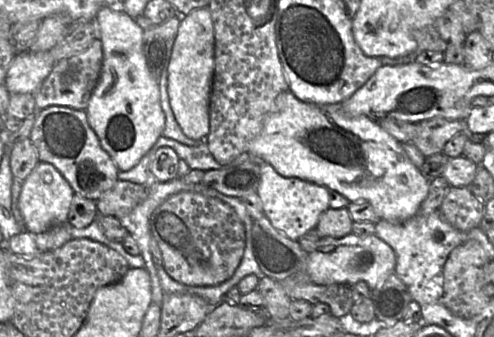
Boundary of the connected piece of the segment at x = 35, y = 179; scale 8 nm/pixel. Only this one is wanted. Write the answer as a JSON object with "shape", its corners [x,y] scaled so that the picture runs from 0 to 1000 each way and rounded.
{"shape":[[[81,478],[49,534],[38,585],[38,620],[49,647],[53,682],[83,691],[138,659],[138,632],[150,576],[140,540],[111,493]]]}

